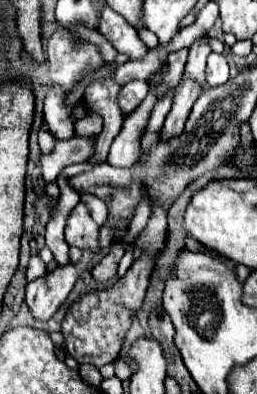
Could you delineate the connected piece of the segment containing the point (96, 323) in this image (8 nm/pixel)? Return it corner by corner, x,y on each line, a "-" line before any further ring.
155,203
151,207
147,227
133,239
133,247
141,249
141,255
137,257
137,261
133,261
127,275
123,279
119,279
109,291
95,291
95,293
83,295
67,311
61,333
65,337
67,353
75,361
103,367
117,359
117,353
123,345
125,333
131,325
131,315
133,315
133,311
139,309
139,305
145,297
145,291
149,287
149,277
155,267
155,257
163,249
165,239
167,239
167,209
159,203

